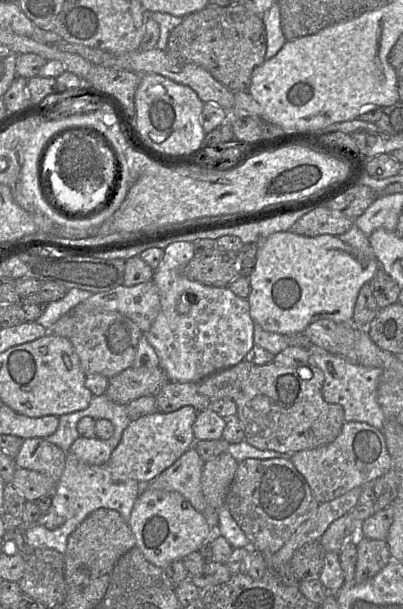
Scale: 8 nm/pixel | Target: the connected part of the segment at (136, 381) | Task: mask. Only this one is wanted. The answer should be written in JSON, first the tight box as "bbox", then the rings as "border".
{"bbox":[105,366,170,405],"border":[[[132,366],[110,379],[105,394],[113,402],[127,405],[142,396],[154,396],[168,382],[170,381],[160,366],[150,369]]]}

